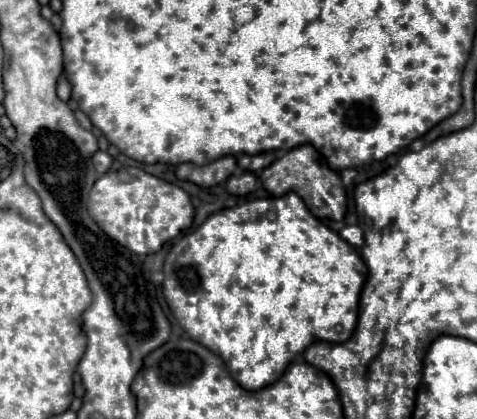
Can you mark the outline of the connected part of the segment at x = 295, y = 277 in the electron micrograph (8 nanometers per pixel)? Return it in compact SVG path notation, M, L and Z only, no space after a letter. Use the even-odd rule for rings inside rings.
M287 193L283 197L253 199L249 203L217 211L195 231L185 233L179 241L175 241L165 259L163 293L187 335L213 353L219 353L241 387L257 391L275 383L295 355L303 353L311 343L343 343L351 339L357 325L359 295L365 275L367 267L359 251L313 217L297 193ZM187 273L197 275L197 283L189 283L189 279L183 281Z

